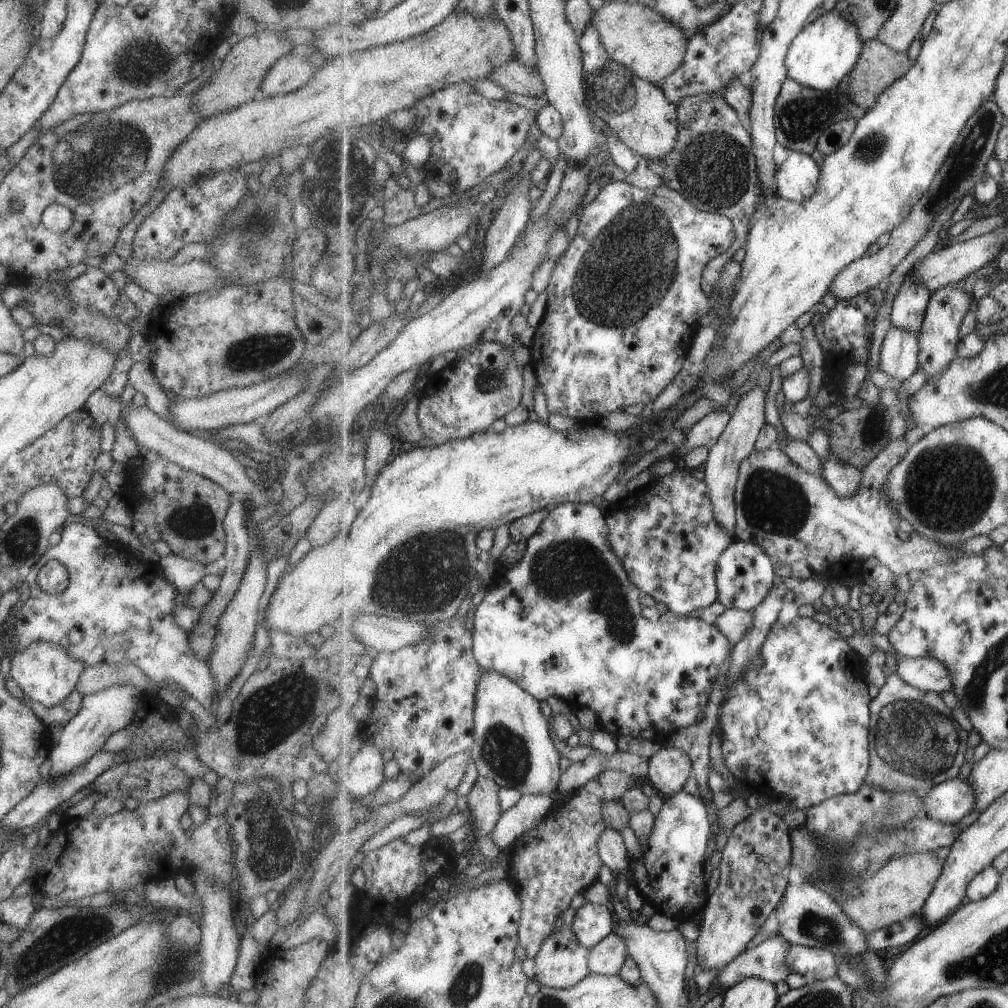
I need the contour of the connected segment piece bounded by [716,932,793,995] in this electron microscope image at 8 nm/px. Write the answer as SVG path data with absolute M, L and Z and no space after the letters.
M779 932L775 937L760 943L755 949L747 950L729 964L718 976L721 988L716 994L723 995L739 982L758 977L772 984L781 983L793 973L786 962L792 944Z

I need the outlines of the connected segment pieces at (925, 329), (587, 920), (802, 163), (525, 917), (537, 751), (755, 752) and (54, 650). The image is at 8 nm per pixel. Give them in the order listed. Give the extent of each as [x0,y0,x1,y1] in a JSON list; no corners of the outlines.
[[919,285,974,382],[571,902,616,950],[776,149,821,201],[505,770,647,959],[471,669,561,795],[719,616,873,812],[8,643,84,708]]

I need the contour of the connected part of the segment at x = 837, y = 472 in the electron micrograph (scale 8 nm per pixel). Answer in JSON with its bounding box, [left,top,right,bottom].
[822,447,863,498]

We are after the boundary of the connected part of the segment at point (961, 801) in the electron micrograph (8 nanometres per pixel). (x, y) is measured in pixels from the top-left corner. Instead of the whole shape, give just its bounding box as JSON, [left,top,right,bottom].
[923,778,974,825]

